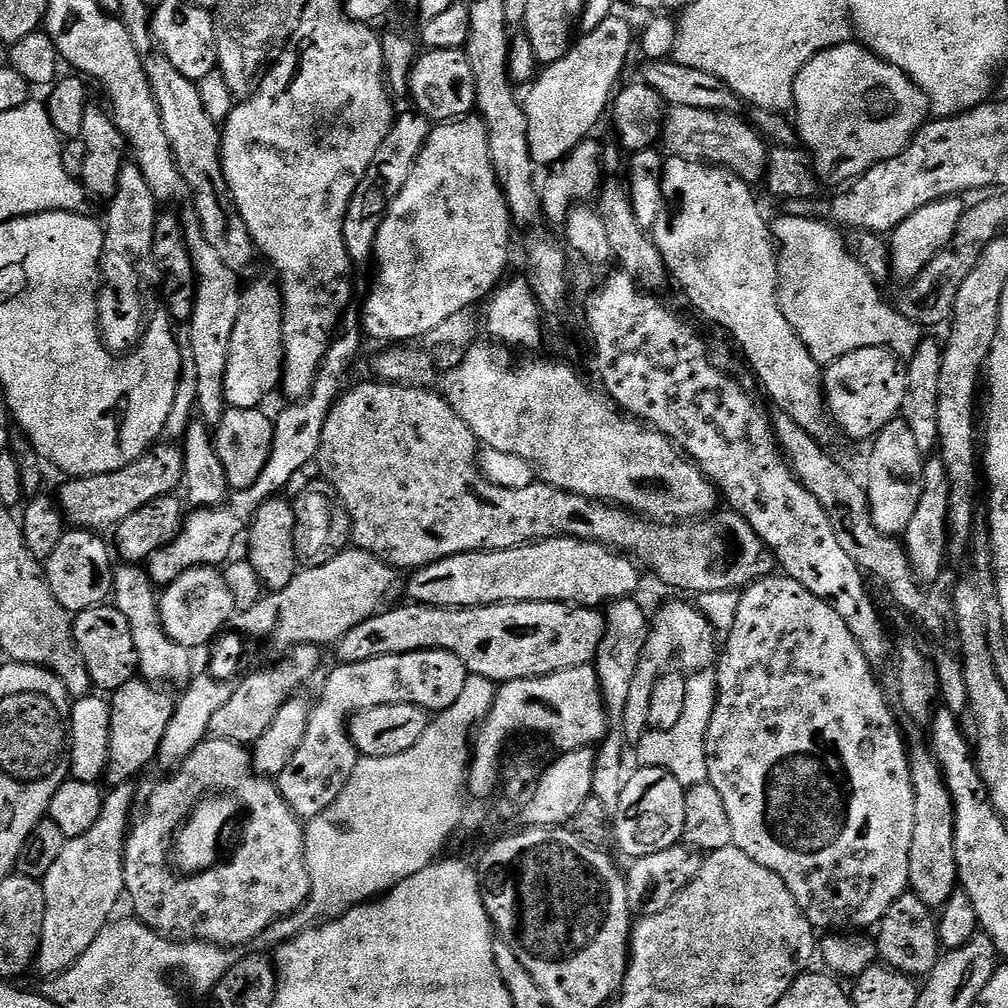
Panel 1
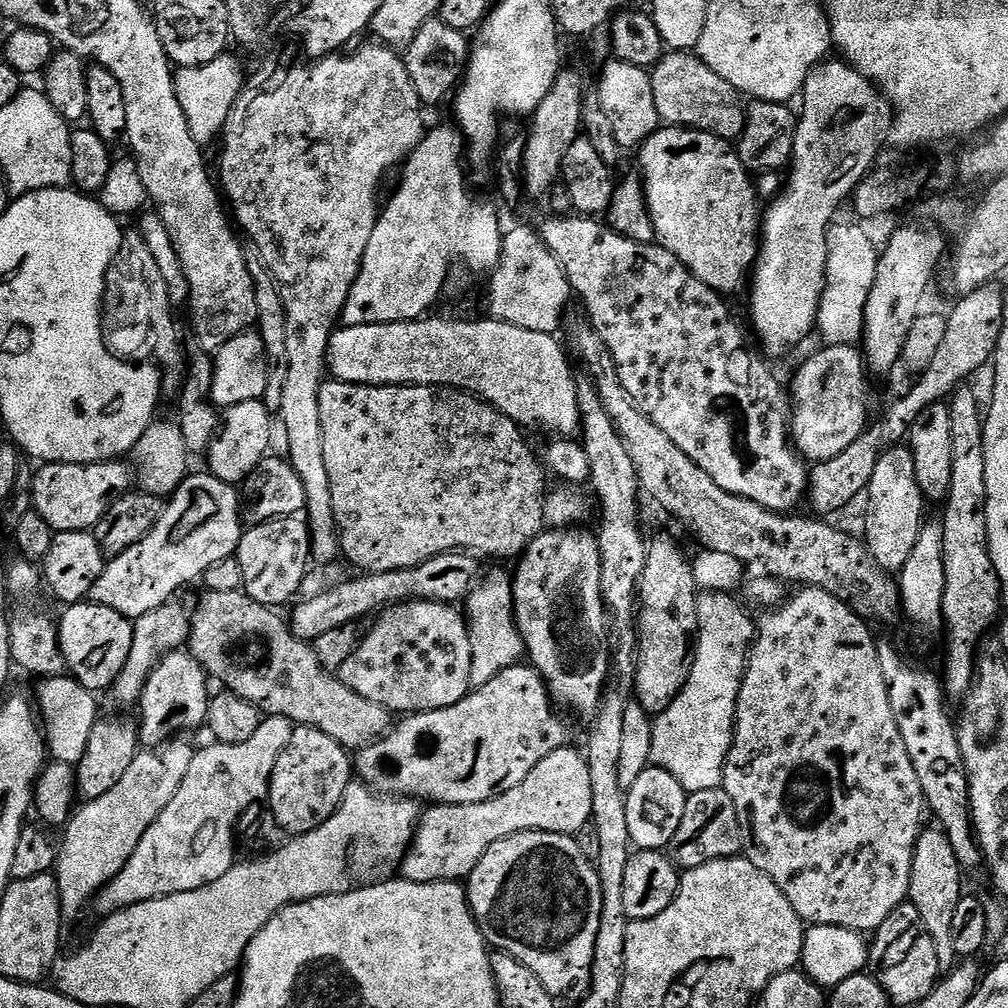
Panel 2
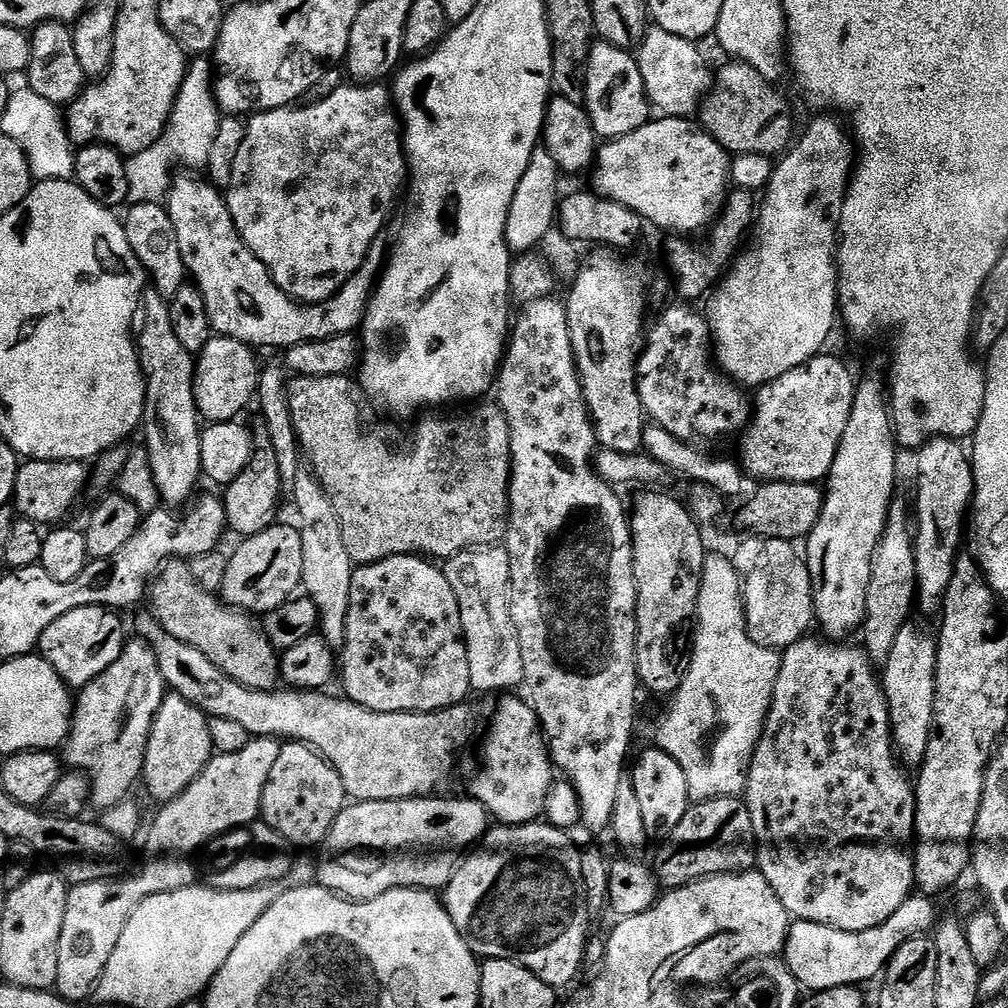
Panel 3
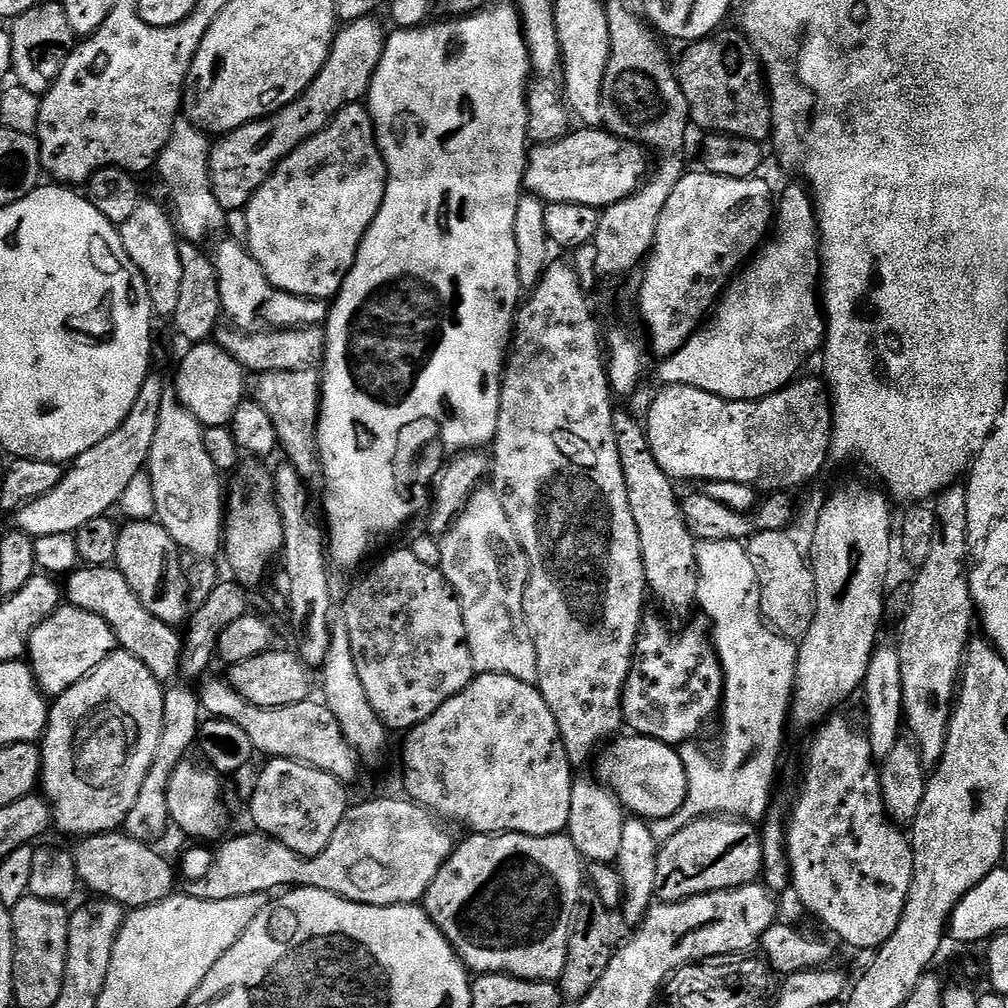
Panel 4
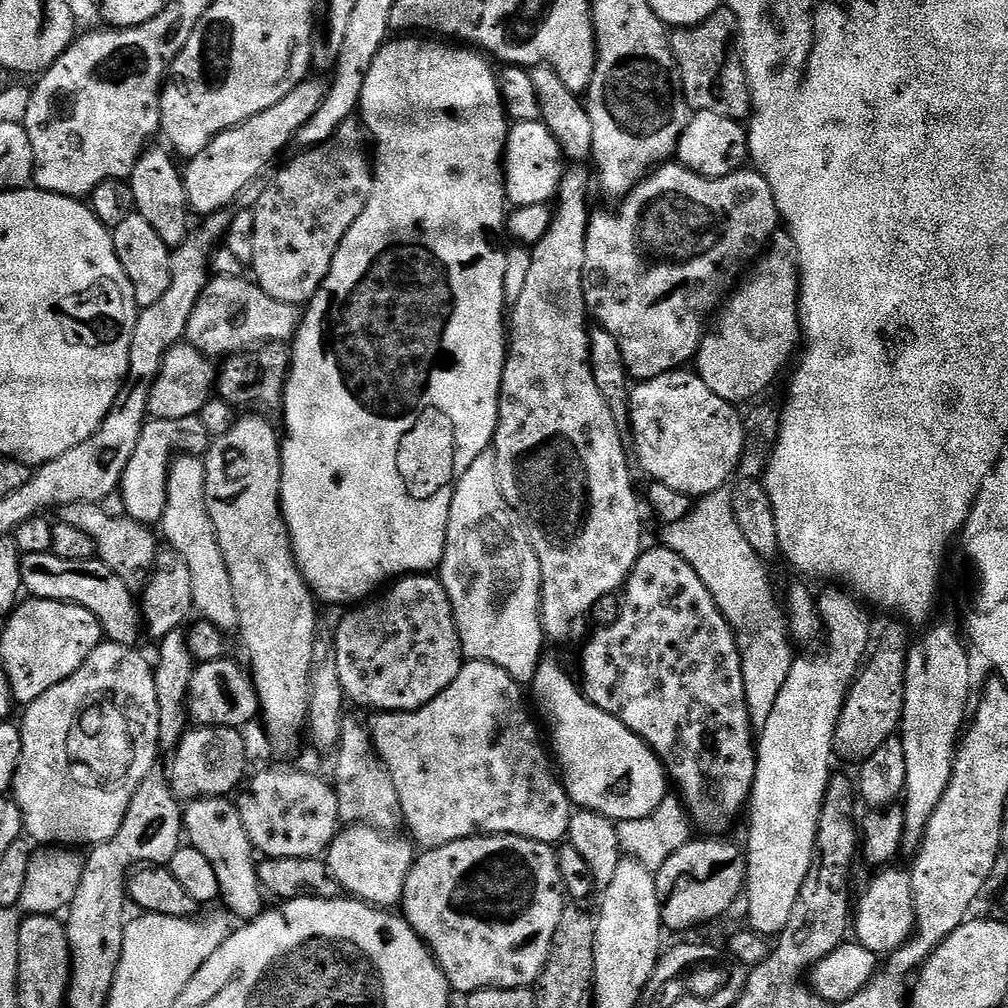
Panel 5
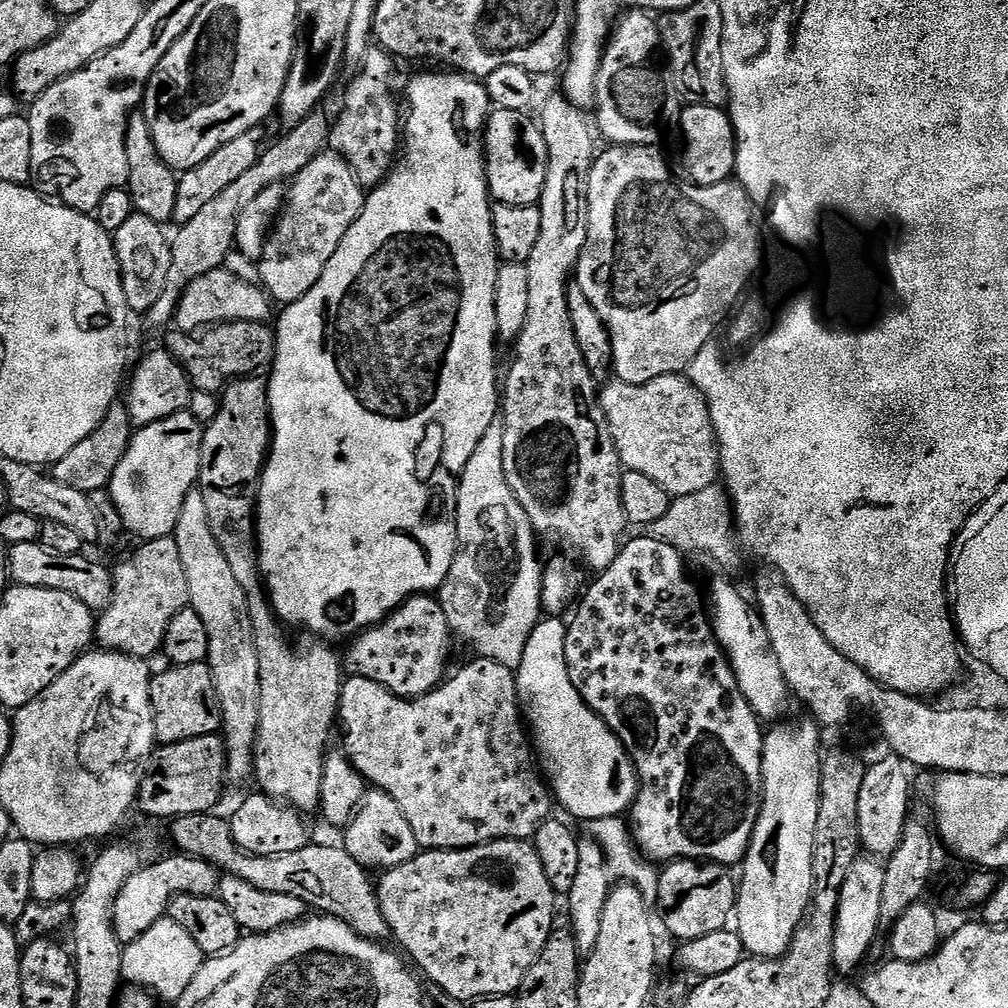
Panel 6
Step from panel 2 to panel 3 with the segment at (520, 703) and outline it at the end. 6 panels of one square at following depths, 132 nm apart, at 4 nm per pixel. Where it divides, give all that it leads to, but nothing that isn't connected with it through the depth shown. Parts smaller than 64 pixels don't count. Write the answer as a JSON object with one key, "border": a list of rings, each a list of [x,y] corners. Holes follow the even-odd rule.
{"border":[[[151,614],[137,618],[135,635],[152,647],[165,685],[175,695],[186,698],[186,702],[202,709],[209,718],[217,716],[239,722],[247,730],[249,737],[308,745],[320,755],[321,761],[326,762],[331,771],[340,775],[345,797],[356,802],[435,797],[441,791],[439,788],[447,786],[460,751],[476,732],[476,712],[468,702],[444,708],[440,712],[375,712],[363,708],[361,704],[355,704],[353,700],[339,695],[324,696],[328,694],[316,690],[283,690],[280,694],[276,690],[259,692],[234,682],[229,676],[222,674],[222,670],[218,670],[218,666],[214,666],[214,662],[210,662],[206,654],[166,634],[166,630],[162,630],[160,623]]]}

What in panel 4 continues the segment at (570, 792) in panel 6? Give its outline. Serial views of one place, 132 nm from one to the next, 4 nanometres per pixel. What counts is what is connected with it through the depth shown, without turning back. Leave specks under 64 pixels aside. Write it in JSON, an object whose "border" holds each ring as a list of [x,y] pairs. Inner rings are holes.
{"border":[[[621,735],[599,749],[594,760],[595,775],[620,799],[633,817],[645,822],[666,822],[676,815],[682,802],[686,802],[686,766],[673,745],[649,736],[627,735]]]}

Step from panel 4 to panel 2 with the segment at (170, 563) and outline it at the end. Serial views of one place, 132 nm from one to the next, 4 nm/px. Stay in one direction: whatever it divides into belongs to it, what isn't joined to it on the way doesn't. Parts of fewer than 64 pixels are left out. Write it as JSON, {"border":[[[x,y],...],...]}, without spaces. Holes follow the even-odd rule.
{"border":[[[243,590],[205,591],[203,595],[196,612],[194,608],[191,613],[192,629],[186,648],[209,677],[216,679],[217,676],[227,691],[259,708],[264,716],[285,716],[293,725],[317,728],[322,735],[351,750],[372,744],[393,727],[393,713],[350,690],[350,686],[340,681],[339,675],[327,672],[315,647],[307,640],[299,640],[292,633],[289,621],[285,617],[283,620],[275,607],[250,598]],[[263,636],[268,647],[264,664],[257,668],[236,664],[232,647],[243,640],[260,640]]]}

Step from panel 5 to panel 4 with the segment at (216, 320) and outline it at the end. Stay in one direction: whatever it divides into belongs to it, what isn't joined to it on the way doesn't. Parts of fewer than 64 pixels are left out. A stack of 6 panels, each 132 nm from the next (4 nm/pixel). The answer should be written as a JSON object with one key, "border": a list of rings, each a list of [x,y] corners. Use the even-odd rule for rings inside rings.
{"border":[[[224,326],[215,333],[215,343],[237,360],[245,373],[273,372],[274,370],[302,370],[321,363],[324,354],[323,327],[278,328],[275,330],[241,330]]]}

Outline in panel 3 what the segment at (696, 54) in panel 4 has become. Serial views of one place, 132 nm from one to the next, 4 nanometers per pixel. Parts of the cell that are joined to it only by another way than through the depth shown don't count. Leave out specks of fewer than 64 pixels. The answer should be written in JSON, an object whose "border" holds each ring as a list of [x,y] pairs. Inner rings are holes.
{"border":[[[724,62],[714,76],[712,89],[704,96],[698,108],[698,120],[710,135],[724,147],[729,154],[762,155],[771,158],[779,157],[788,151],[793,143],[792,136],[792,108],[784,101],[782,93],[776,89],[777,85],[771,80],[762,78],[758,70],[749,64],[739,62]]]}

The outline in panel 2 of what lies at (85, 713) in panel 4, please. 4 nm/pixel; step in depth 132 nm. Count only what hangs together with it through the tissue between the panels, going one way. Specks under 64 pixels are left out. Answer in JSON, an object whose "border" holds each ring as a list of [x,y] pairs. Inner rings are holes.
{"border":[[[169,602],[158,606],[158,610],[150,610],[150,614],[142,614],[134,621],[134,642],[130,650],[130,658],[126,658],[126,666],[122,666],[122,674],[118,674],[110,695],[120,704],[139,705],[146,682],[152,671],[162,662],[162,658],[171,652],[181,651],[188,643],[188,635],[192,629],[192,617],[189,609],[184,609],[177,602]]]}

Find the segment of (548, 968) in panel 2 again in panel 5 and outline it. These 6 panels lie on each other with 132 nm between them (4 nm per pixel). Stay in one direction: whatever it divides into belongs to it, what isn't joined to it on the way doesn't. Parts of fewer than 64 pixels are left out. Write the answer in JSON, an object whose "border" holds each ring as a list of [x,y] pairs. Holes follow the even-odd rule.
{"border":[[[471,836],[468,840],[450,842],[441,848],[421,851],[415,857],[412,869],[409,870],[405,880],[402,916],[409,927],[423,940],[424,945],[436,960],[436,965],[444,971],[449,989],[453,993],[467,994],[487,988],[526,988],[535,985],[547,964],[547,956],[551,952],[551,944],[554,942],[554,934],[558,930],[558,922],[562,919],[565,905],[566,893],[562,886],[562,878],[558,874],[556,848],[553,845],[517,836]]]}

